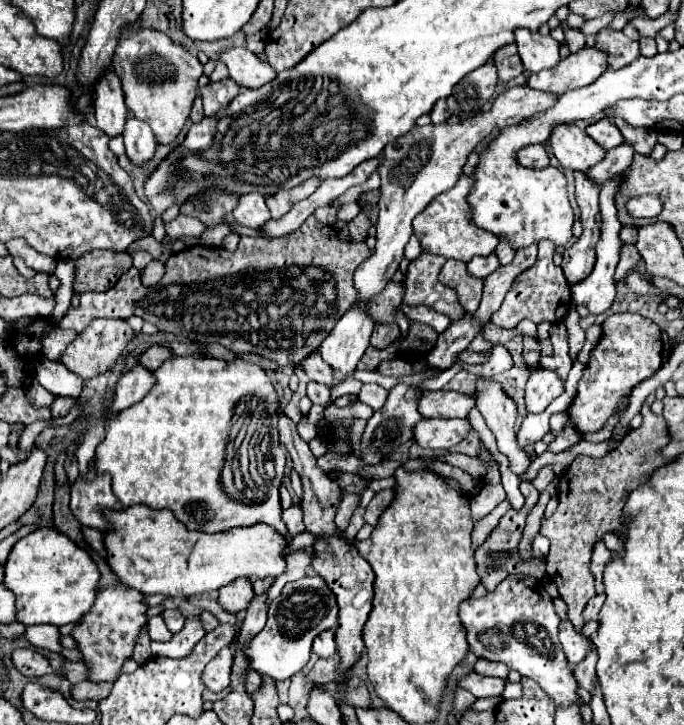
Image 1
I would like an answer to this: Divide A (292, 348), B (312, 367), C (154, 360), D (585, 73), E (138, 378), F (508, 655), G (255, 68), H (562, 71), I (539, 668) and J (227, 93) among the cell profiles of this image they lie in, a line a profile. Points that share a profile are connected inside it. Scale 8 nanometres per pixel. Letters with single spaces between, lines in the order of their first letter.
A
B
C
D H
E
F I
G
J

